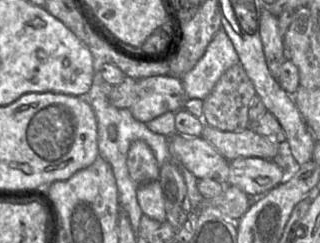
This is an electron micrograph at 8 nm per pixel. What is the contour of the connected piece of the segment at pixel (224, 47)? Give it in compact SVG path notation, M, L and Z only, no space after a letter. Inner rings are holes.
M220 29L201 59L181 78L185 96L203 101L222 74L239 63L239 57L231 40L224 29Z

